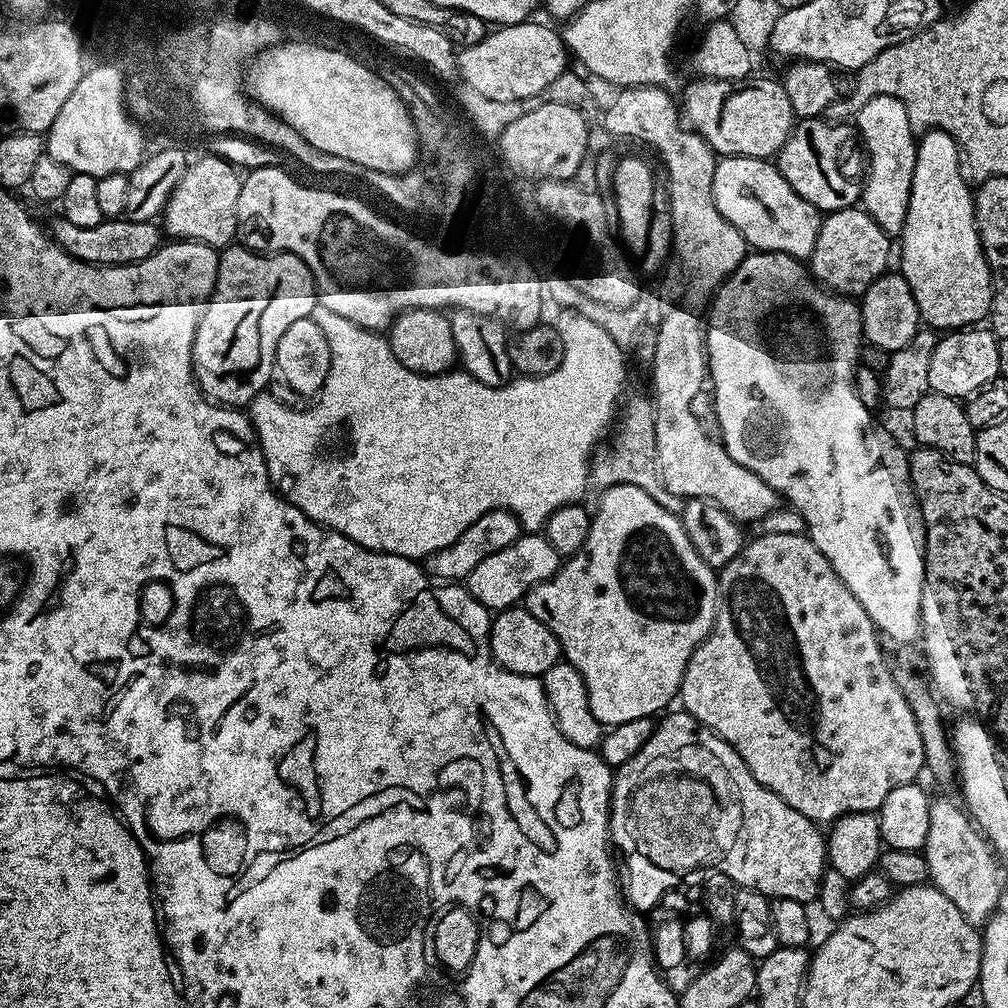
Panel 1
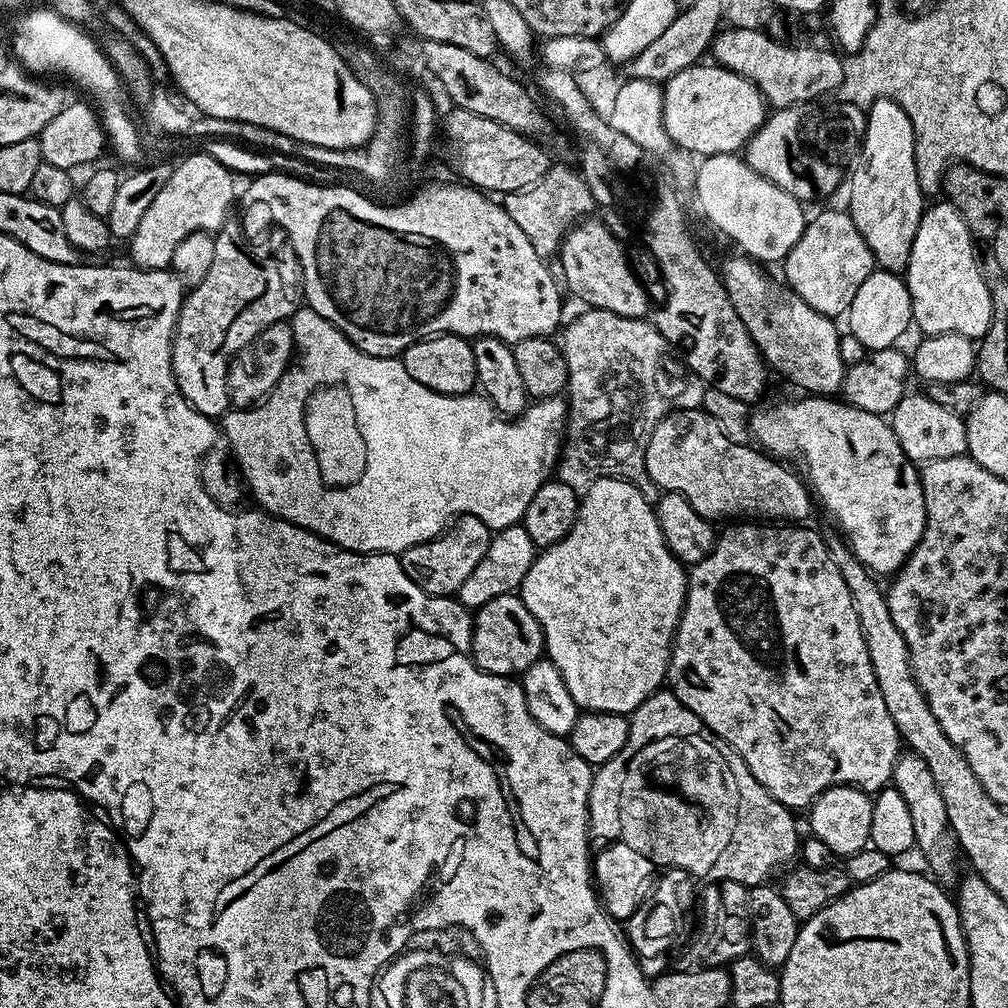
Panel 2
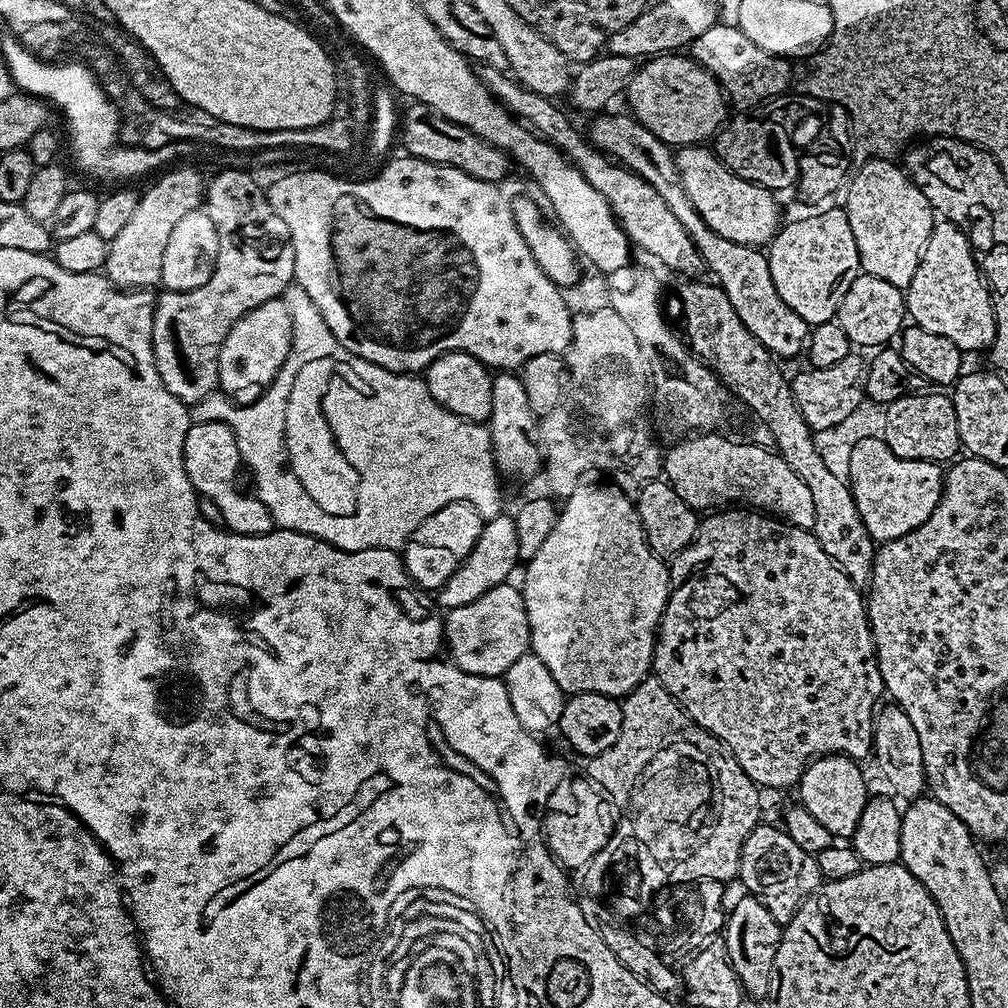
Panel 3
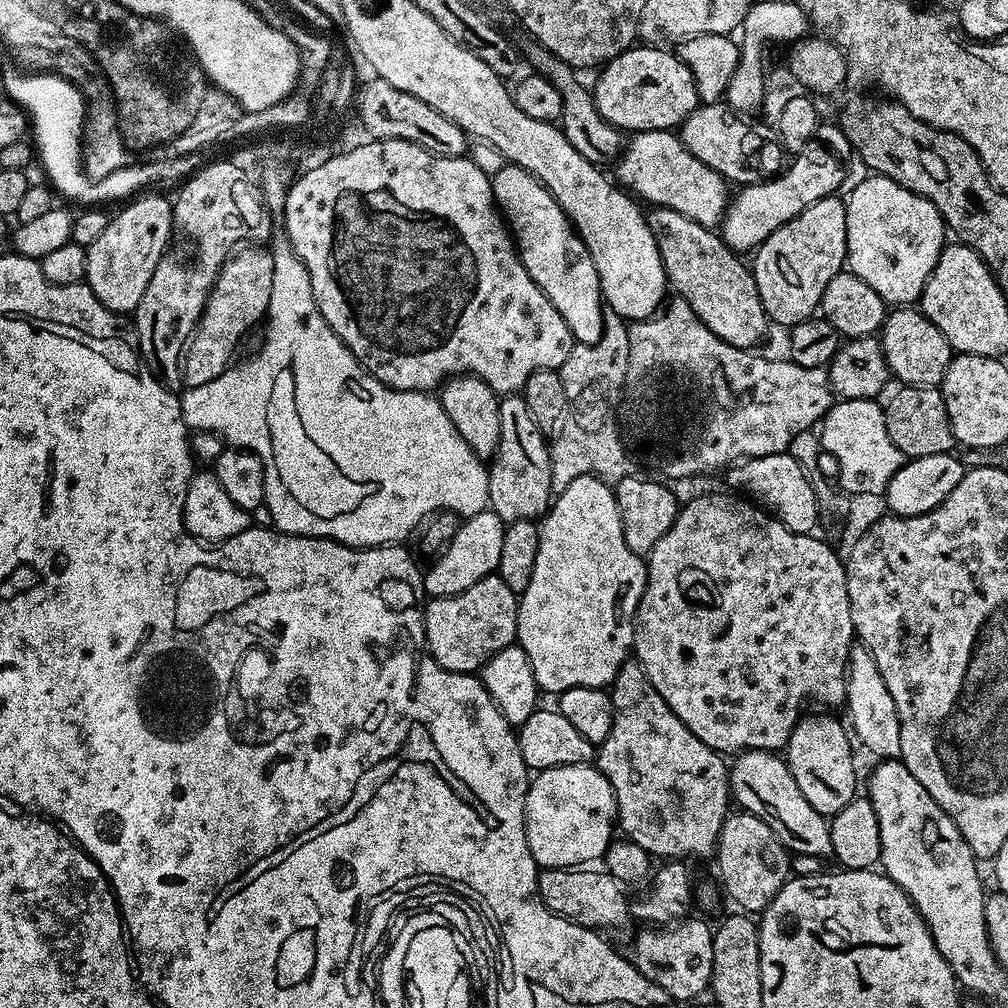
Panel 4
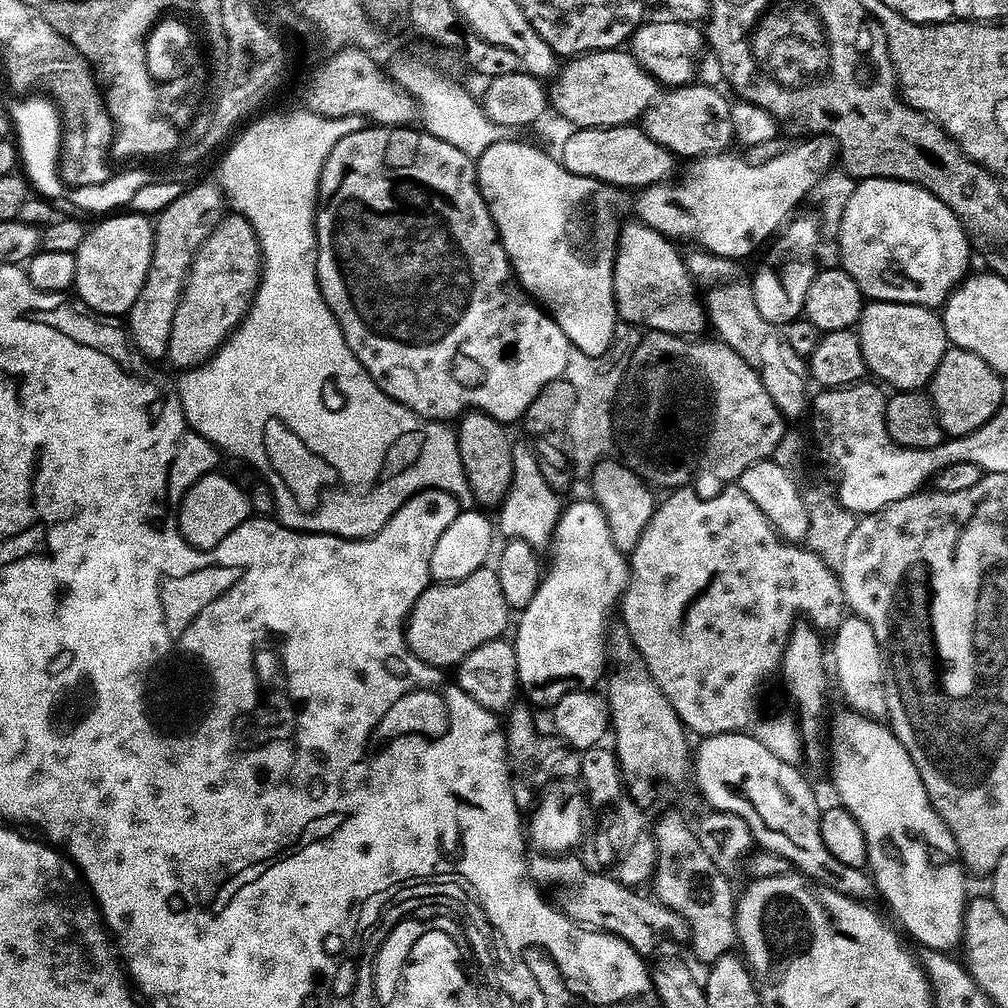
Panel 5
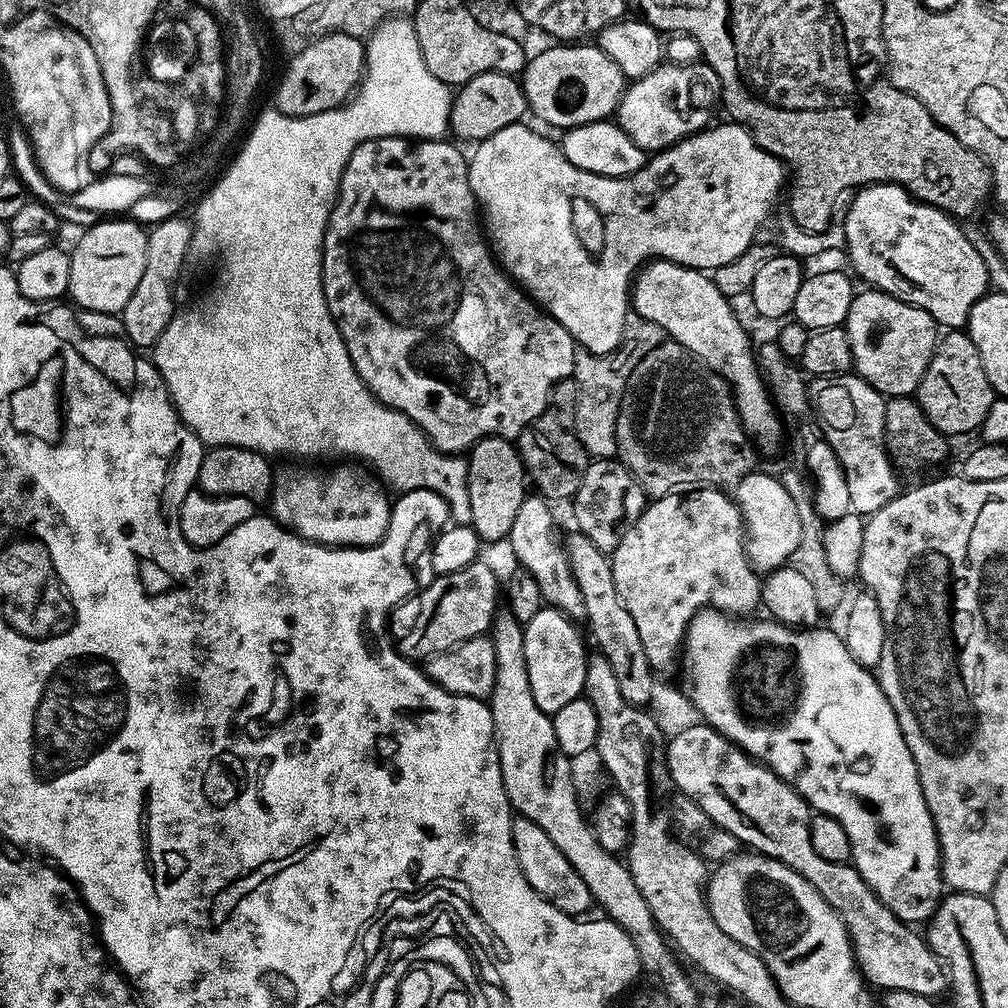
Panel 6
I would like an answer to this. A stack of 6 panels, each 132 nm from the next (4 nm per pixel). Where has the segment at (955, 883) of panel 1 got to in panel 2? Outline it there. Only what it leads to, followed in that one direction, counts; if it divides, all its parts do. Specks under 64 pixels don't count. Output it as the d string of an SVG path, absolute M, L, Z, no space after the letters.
M911 750L901 751L892 771L891 783L898 790L898 794L902 794L906 806L910 809L910 818L914 822L915 847L918 852L920 848L921 854L924 855L924 860L928 863L929 868L927 871L941 881L950 879L952 863L955 862L956 856L958 858L958 845L952 828L948 824L941 791L938 790L937 783L934 782L934 777L930 774L930 767L926 766L926 762L918 753Z

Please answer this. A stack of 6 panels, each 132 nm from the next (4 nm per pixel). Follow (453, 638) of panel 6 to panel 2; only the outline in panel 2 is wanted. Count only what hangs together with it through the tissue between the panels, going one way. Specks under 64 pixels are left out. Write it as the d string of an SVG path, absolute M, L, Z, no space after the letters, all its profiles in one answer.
M519 595L490 598L472 617L472 659L484 672L495 676L522 674L535 660L545 655L544 635Z

